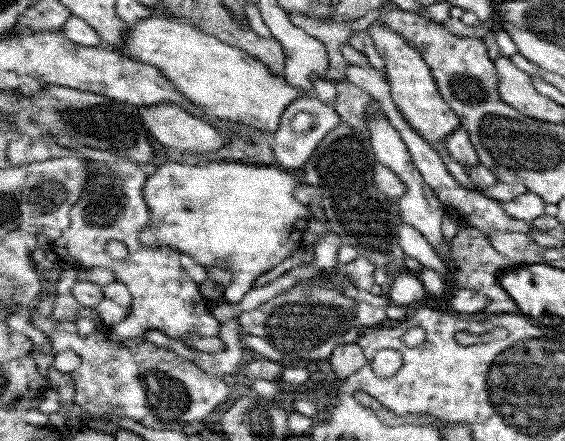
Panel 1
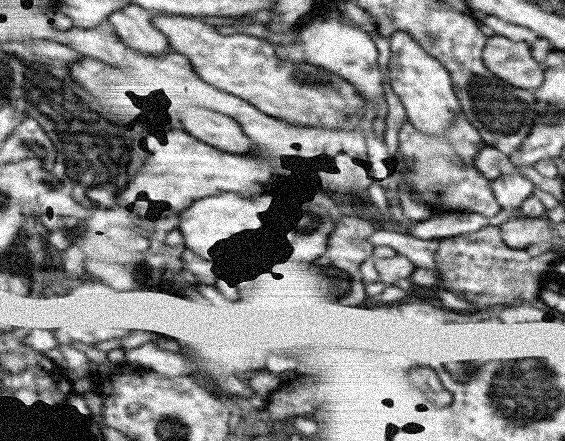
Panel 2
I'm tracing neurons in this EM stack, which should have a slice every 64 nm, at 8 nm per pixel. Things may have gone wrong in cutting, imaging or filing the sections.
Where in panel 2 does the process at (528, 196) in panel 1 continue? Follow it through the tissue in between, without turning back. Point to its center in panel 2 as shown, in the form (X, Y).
(510, 191)

